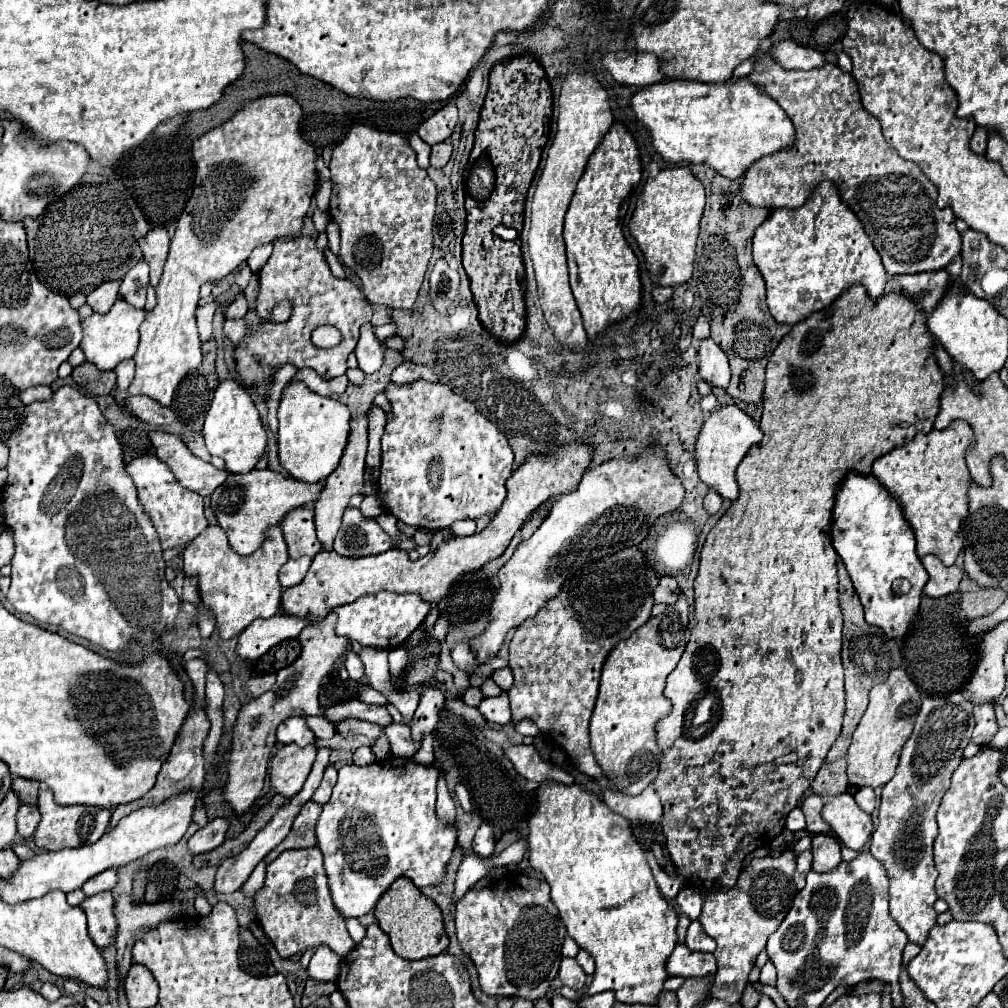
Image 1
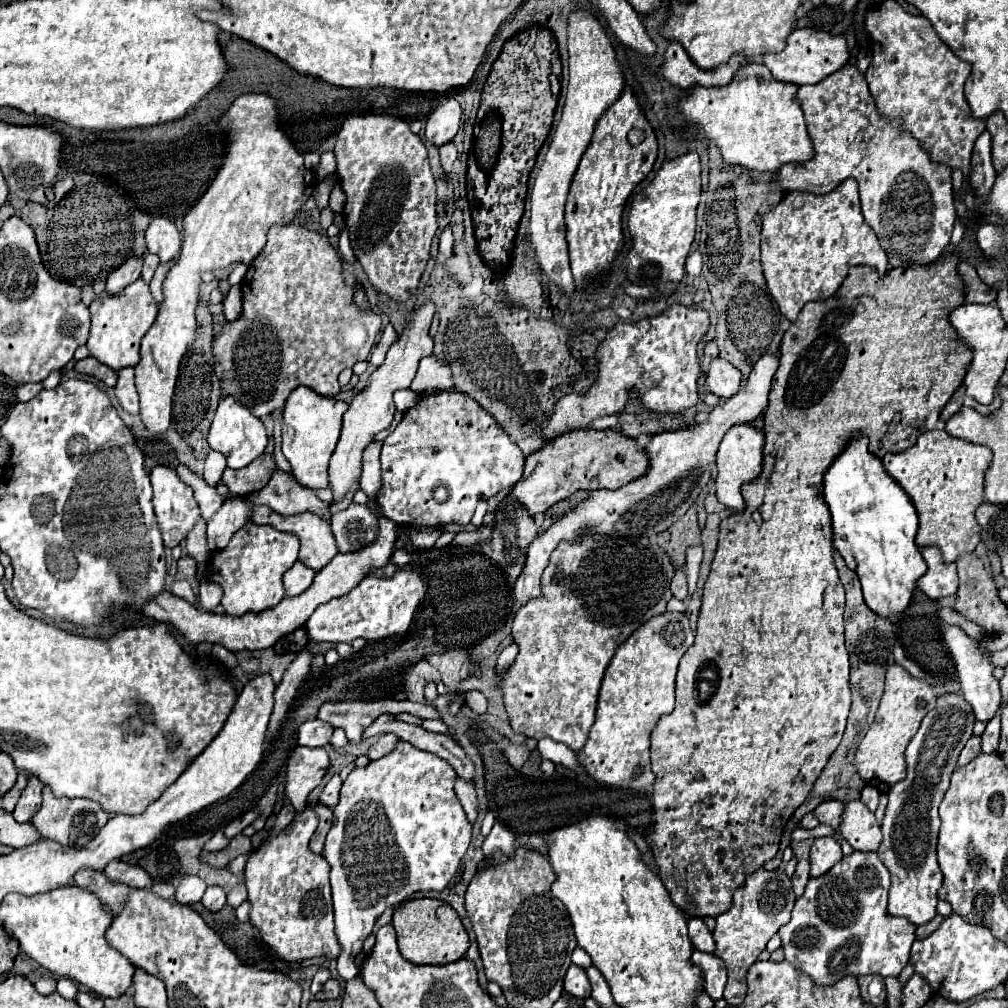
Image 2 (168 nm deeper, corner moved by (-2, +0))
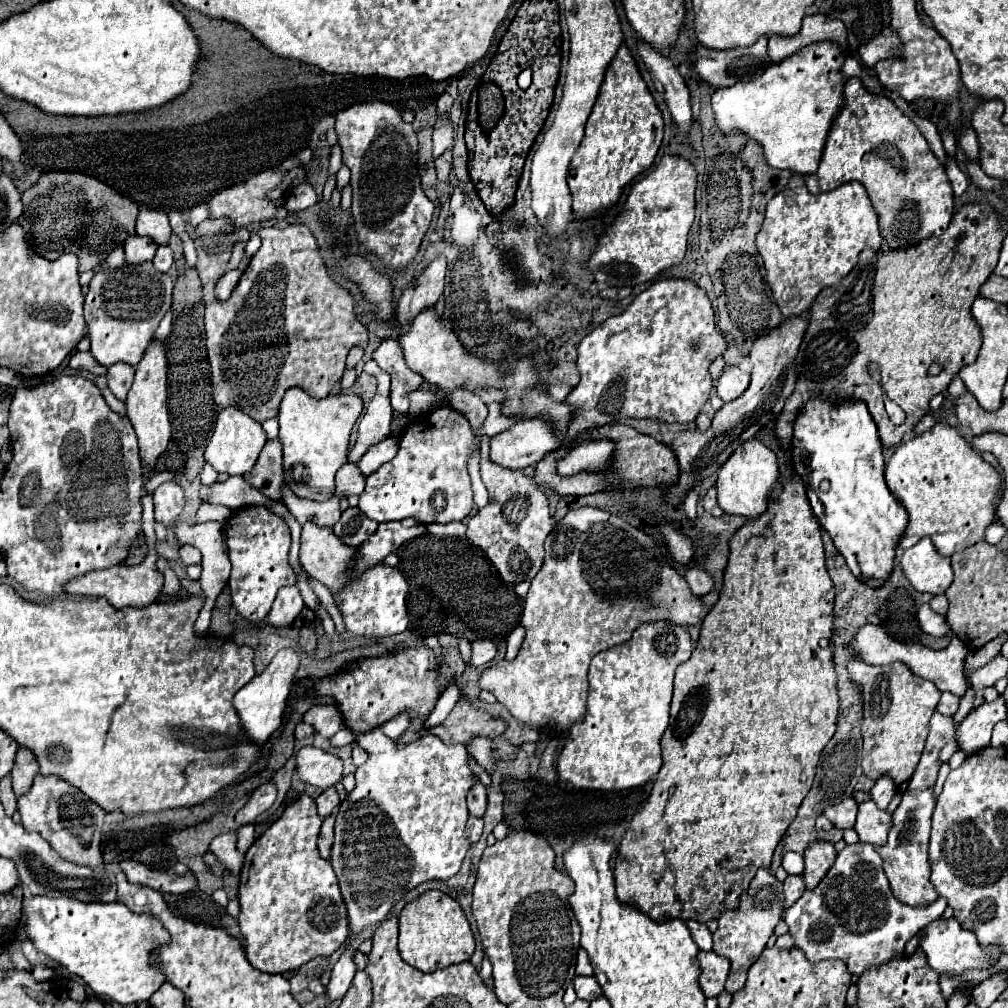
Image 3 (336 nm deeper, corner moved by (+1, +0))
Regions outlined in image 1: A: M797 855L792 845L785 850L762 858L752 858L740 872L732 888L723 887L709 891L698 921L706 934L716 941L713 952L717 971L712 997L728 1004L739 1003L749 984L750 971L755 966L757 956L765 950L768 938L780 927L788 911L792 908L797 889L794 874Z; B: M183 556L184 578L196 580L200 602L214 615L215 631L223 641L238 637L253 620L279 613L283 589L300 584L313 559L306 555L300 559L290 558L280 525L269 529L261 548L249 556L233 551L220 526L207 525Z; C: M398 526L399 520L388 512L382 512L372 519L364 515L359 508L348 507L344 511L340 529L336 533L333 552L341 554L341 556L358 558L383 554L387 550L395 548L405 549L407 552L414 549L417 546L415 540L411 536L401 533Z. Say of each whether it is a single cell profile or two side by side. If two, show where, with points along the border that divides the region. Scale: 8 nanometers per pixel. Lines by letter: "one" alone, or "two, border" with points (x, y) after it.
A: one
B: two, border (289, 557), (279, 568), (278, 573), (278, 580), (283, 588)
C: two, border (372, 519), (393, 538), (397, 537), (400, 532)

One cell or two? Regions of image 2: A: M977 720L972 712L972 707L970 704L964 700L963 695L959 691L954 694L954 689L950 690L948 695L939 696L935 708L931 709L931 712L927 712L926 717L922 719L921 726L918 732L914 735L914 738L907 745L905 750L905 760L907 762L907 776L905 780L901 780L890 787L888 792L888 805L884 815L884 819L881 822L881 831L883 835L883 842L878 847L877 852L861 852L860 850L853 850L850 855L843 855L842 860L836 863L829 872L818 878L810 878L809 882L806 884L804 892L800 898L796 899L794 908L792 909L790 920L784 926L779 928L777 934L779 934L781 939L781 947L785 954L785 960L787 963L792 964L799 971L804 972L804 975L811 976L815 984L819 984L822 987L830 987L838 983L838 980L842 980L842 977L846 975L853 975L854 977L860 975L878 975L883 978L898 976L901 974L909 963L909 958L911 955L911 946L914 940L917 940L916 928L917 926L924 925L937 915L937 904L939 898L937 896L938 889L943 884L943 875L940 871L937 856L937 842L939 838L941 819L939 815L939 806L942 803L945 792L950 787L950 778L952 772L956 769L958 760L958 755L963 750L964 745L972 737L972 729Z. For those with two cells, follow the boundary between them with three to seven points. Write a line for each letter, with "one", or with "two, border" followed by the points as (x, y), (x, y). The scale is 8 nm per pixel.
A: two, border (877, 852), (877, 856), (890, 874), (886, 909), (894, 916), (905, 917), (916, 927)

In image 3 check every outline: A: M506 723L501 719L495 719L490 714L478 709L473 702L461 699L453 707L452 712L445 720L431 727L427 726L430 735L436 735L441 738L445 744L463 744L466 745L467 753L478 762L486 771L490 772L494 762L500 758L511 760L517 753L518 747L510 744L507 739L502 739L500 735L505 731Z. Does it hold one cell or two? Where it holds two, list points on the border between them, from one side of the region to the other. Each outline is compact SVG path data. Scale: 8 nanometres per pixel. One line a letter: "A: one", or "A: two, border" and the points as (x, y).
A: two, border (499, 737), (473, 735), (466, 745)

